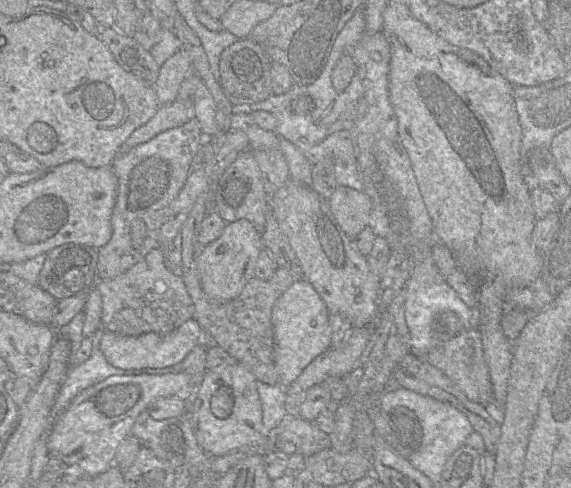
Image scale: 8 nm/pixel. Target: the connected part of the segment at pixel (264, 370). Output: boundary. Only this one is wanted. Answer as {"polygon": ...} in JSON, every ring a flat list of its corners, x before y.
{"polygon":[[201,195,196,200,180,231,182,237,181,278,184,282,186,291,189,294,194,305,193,318,198,322,203,331,207,332,221,348,223,348,234,359,236,359,238,363,249,370,258,381,261,381,268,385,276,385,279,383,279,373,274,360,273,328,271,322,272,308,275,301,293,283,304,279,302,269,301,274,298,274,292,273,289,269,286,269,284,267,277,267,275,273,269,280,263,281,255,277,251,278,237,298,228,302,217,302,212,300,205,294,202,289,198,270,198,259,204,248,204,246,199,241,199,233,202,221,207,213,207,195]]}

